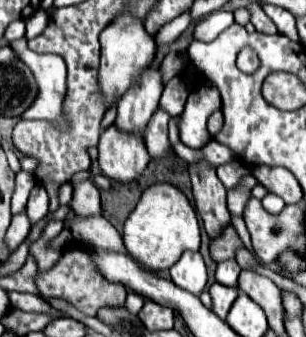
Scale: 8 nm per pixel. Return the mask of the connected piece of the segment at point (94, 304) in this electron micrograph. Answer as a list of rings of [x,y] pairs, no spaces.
[[[68,249],[50,271],[36,275],[36,285],[44,299],[62,297],[86,315],[96,315],[96,311],[102,307],[122,307],[126,299],[126,287],[106,281],[84,249]]]

